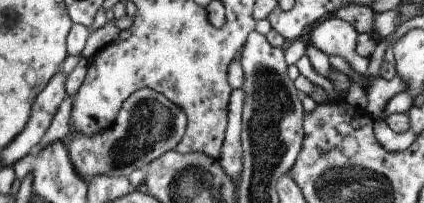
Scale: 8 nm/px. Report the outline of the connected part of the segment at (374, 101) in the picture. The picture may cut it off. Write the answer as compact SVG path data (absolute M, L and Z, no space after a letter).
M330 55L328 57L328 63L334 71L338 73L344 73L348 79L352 79L354 83L364 83L364 91L366 91L366 109L364 109L364 115L368 115L372 121L374 119L382 119L384 113L382 113L382 107L386 105L388 99L392 99L396 93L404 91L406 85L400 81L400 77L392 77L390 81L384 81L382 77L374 77L374 79L364 79L360 75L356 75L350 65L338 57L338 55Z

